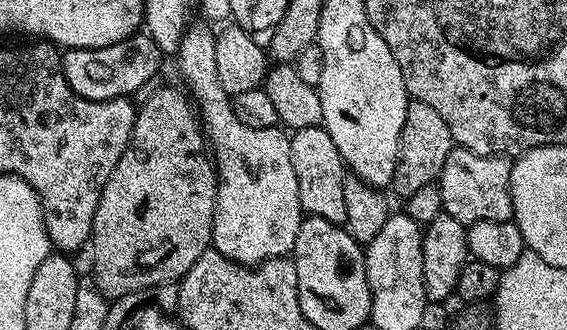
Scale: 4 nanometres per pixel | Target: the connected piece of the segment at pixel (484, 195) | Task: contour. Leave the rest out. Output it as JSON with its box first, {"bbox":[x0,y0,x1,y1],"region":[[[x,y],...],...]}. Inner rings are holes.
{"bbox":[439,148,513,228],"region":[[[454,148],[447,156],[447,164],[443,164],[439,179],[442,211],[467,228],[471,223],[481,220],[510,221],[513,216],[509,191],[512,167],[513,162],[505,156],[476,154],[470,150]]]}

